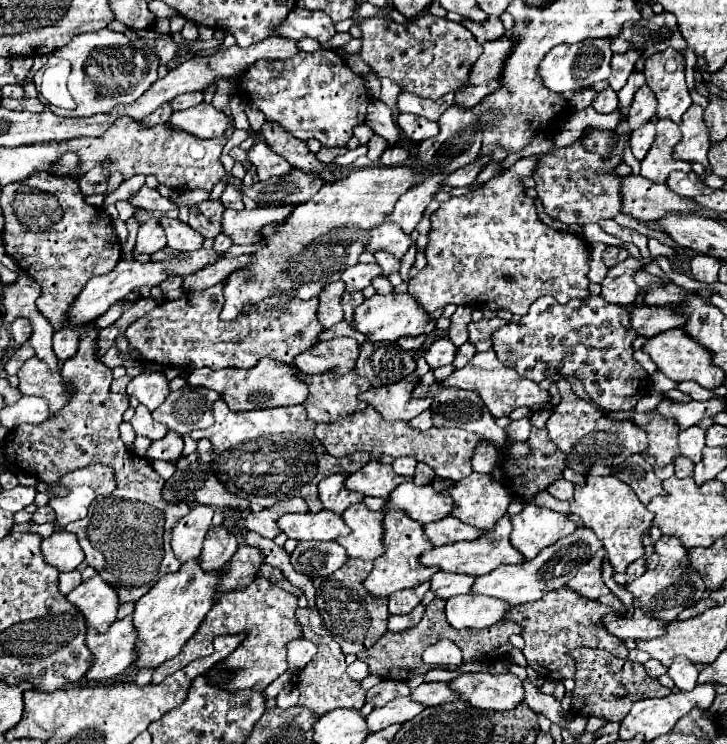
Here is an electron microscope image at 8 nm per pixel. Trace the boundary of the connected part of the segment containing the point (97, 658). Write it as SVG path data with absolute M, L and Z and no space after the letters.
M131 616L117 620L105 634L87 630L87 648L93 654L93 664L87 670L87 680L107 680L119 676L133 664L135 658L135 628Z

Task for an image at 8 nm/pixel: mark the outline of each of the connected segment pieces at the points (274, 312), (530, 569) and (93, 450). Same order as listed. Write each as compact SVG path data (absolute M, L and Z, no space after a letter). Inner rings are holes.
M223 282L201 292L183 292L179 300L167 300L135 320L127 328L127 340L139 352L143 362L157 362L161 366L177 366L183 370L209 366L219 368L251 368L259 358L283 360L293 364L295 356L305 352L317 342L323 326L317 320L317 298L293 298L287 310L271 308L243 314L231 322L219 320L223 306Z
M579 528L573 534L559 540L557 544L539 552L533 560L525 560L523 564L503 564L485 576L479 576L475 580L471 592L473 594L487 594L487 596L493 596L499 600L507 600L507 604L511 604L511 606L535 602L535 600L543 598L547 592L557 590L567 580L571 580L571 576L575 576L579 566L585 564L587 560L591 560L601 546L603 544L599 542L599 538L595 536L595 532L591 528Z
M97 330L81 334L81 344L71 360L61 366L61 376L67 386L69 400L59 410L55 420L47 424L21 424L13 428L3 442L7 462L17 472L35 476L53 486L57 496L65 496L69 490L57 486L59 476L71 470L92 464L107 464L115 474L115 492L109 498L99 498L91 504L89 514L83 520L71 522L65 530L73 532L85 552L85 562L93 566L99 576L115 588L119 602L137 602L147 590L151 590L159 578L173 574L181 568L181 562L171 550L171 530L189 512L187 504L167 504L161 500L163 478L149 466L151 462L139 458L119 438L119 424L123 412L129 408L125 394L113 394L109 384L113 374L95 356Z

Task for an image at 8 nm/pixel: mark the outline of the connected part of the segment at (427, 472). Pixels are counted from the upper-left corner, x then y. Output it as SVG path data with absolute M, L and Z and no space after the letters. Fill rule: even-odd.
M419 462L419 464L417 464L417 470L415 470L415 476L413 476L413 482L415 482L417 486L425 486L425 484L431 484L433 478L435 478L435 472L433 472L427 464Z

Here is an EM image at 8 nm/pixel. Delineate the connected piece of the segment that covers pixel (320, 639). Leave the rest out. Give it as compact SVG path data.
M297 608L297 622L303 630L303 636L307 640L311 640L319 650L315 654L315 658L303 668L299 670L299 682L297 682L297 690L299 690L299 702L297 706L309 708L315 714L323 716L327 714L331 708L349 708L349 710L359 710L365 704L365 690L359 686L359 682L351 680L345 674L345 654L341 652L339 644L333 640L333 636L325 630L323 620L319 616L319 612L315 608Z

